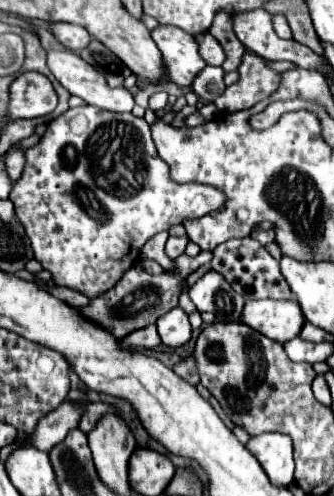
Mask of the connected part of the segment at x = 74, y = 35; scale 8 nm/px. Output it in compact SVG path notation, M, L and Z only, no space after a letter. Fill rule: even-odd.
M53 21L53 23L49 23L49 29L61 45L65 45L67 49L71 49L75 53L79 53L81 49L85 49L91 43L91 35L85 29L81 29L79 25L71 25L65 21Z

